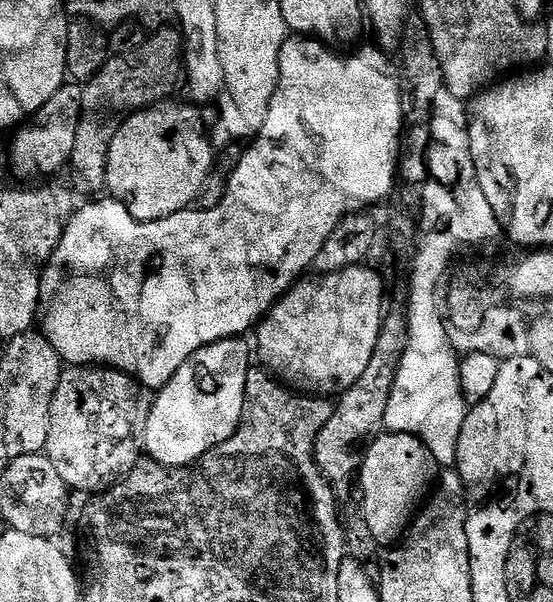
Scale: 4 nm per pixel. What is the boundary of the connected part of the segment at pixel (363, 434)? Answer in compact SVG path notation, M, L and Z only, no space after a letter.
M389 310L384 316L384 324L380 326L378 345L374 345L374 353L370 357L370 365L366 365L366 373L362 373L362 377L358 377L358 381L354 381L354 385L350 385L350 389L335 400L330 421L326 421L326 425L322 425L318 433L316 463L324 478L332 484L337 496L347 496L353 490L354 480L364 461L364 452L384 427L386 405L390 401L396 369L400 365L407 340L408 320L405 312Z

